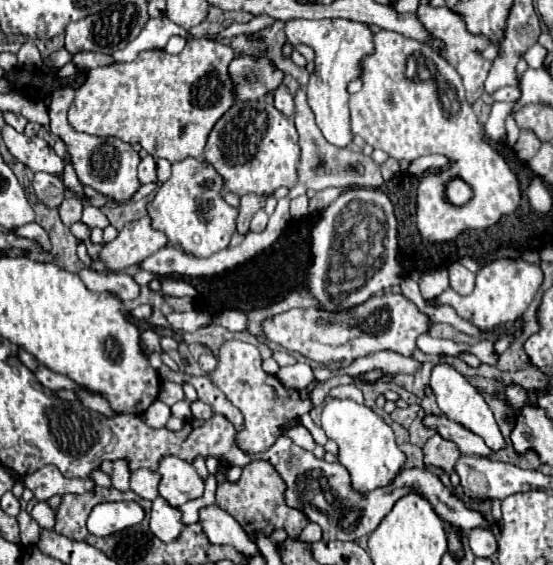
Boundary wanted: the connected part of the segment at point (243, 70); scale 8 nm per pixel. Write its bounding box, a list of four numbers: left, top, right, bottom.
[228,53,284,101]

